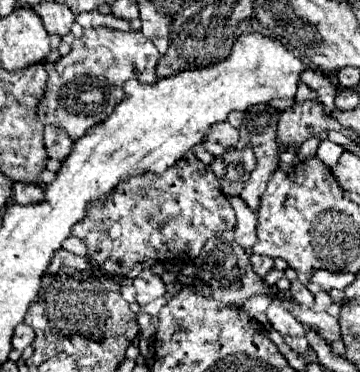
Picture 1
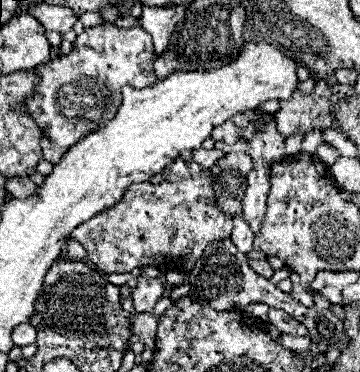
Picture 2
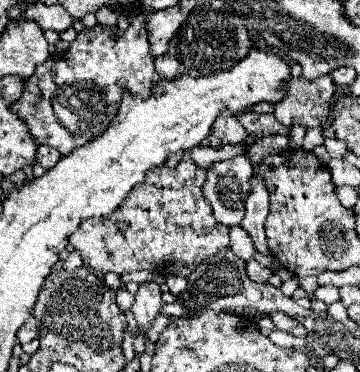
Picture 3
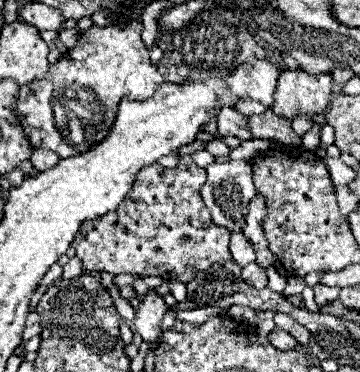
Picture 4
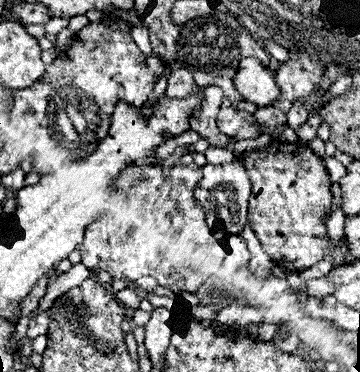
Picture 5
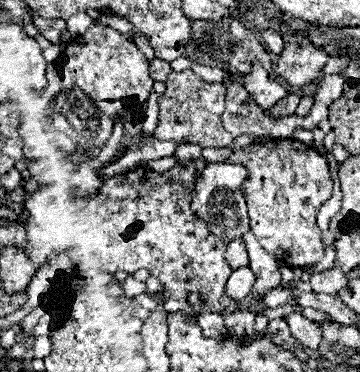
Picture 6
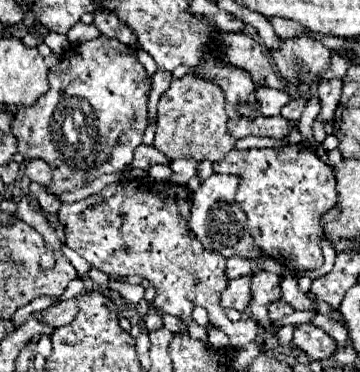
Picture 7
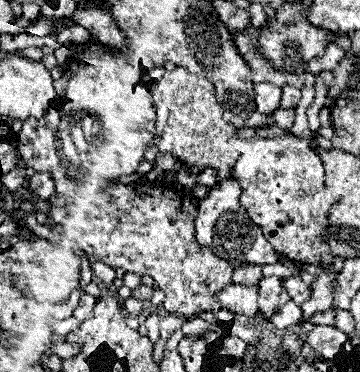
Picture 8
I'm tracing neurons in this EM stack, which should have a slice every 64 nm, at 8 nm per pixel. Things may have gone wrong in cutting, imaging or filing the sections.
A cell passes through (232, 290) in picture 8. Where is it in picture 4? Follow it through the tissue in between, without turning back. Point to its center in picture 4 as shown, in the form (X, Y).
(252, 275)

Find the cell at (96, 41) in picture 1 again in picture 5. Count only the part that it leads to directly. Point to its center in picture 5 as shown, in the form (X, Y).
(102, 68)

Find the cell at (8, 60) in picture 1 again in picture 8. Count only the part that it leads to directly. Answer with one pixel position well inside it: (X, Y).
(19, 89)

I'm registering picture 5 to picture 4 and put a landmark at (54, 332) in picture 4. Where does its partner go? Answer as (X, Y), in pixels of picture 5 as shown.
(58, 335)

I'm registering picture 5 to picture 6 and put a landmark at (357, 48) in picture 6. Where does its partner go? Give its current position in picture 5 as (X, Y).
(355, 50)

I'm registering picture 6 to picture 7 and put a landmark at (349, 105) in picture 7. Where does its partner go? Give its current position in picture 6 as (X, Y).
(347, 100)

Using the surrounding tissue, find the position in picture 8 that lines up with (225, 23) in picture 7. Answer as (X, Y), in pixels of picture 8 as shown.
(219, 15)

